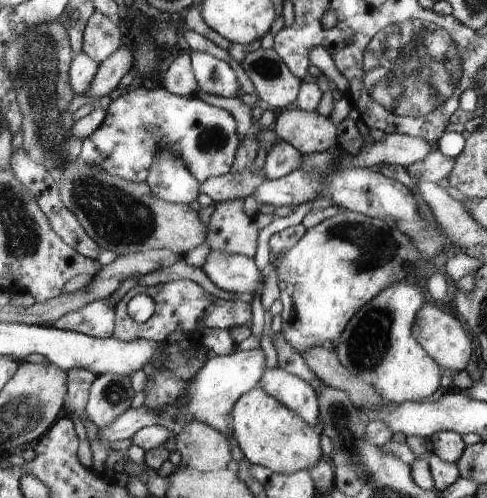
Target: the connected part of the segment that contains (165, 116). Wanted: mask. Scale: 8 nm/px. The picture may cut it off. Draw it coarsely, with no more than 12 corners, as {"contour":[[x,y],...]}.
{"contour":[[163,85],[111,100],[79,158],[135,184],[157,153],[232,171],[227,109]]}

